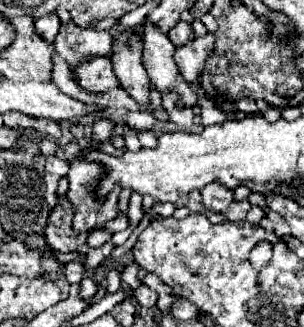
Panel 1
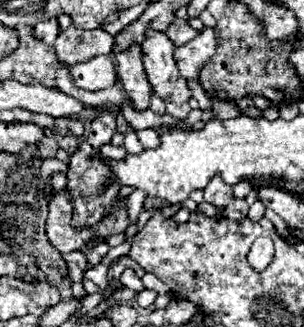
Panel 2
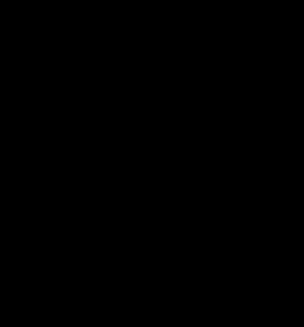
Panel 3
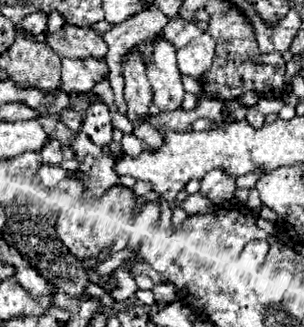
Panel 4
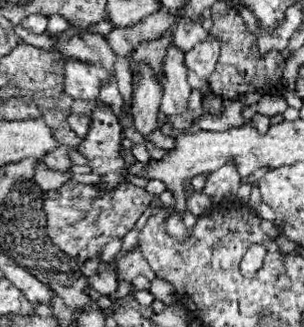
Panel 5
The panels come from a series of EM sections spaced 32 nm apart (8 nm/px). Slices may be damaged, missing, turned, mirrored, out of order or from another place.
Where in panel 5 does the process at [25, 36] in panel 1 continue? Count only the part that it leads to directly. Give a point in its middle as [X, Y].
[32, 69]

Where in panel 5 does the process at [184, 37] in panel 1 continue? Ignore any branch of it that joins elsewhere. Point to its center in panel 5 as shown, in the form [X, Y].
[187, 33]

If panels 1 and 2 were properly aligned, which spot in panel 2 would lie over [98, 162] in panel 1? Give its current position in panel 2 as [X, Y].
[96, 163]

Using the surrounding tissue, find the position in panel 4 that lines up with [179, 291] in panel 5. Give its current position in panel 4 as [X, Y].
[184, 289]

